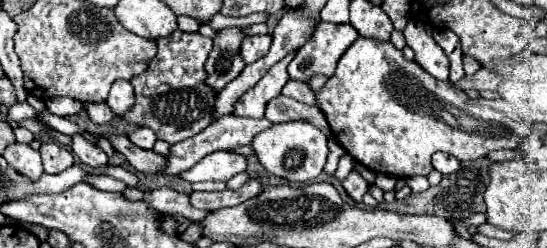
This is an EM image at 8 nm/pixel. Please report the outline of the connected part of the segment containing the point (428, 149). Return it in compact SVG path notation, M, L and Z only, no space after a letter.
M358 37L348 47L338 61L332 81L328 81L328 89L318 93L316 101L320 111L326 115L334 137L338 137L340 145L354 159L358 159L358 163L366 165L374 173L402 179L412 175L428 175L432 171L430 159L436 151L456 155L458 161L470 161L496 149L516 149L522 143L522 137L518 137L518 133L512 129L512 123L516 123L518 117L504 111L504 99L468 99L466 93L452 89L448 81L436 81L430 73L424 73L416 61L404 59L402 51L394 45L366 37Z

